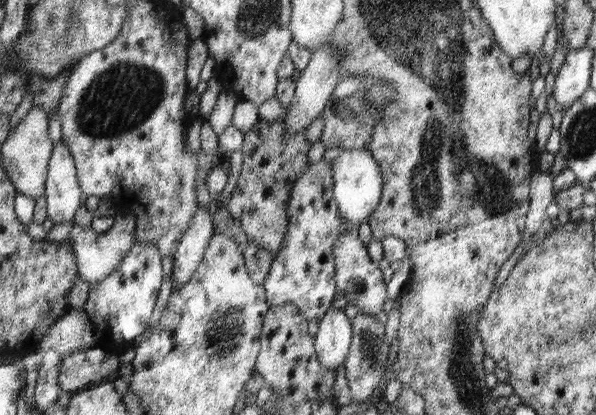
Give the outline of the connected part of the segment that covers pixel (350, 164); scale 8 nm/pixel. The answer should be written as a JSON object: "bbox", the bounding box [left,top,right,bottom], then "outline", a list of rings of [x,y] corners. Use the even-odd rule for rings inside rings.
{"bbox":[331,149,383,225],"outline":[[[343,149],[331,162],[333,165],[333,197],[337,200],[342,219],[360,225],[369,220],[382,198],[383,180],[378,163],[367,149]]]}

